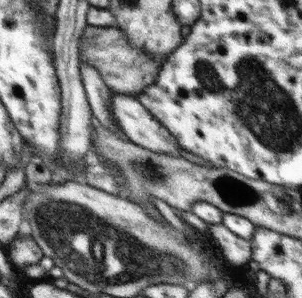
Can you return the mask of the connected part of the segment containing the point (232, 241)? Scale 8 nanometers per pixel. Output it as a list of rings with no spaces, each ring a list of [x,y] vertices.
[[[222,223],[209,224],[209,232],[232,267],[243,266],[252,259],[251,242],[236,236],[227,226]]]

